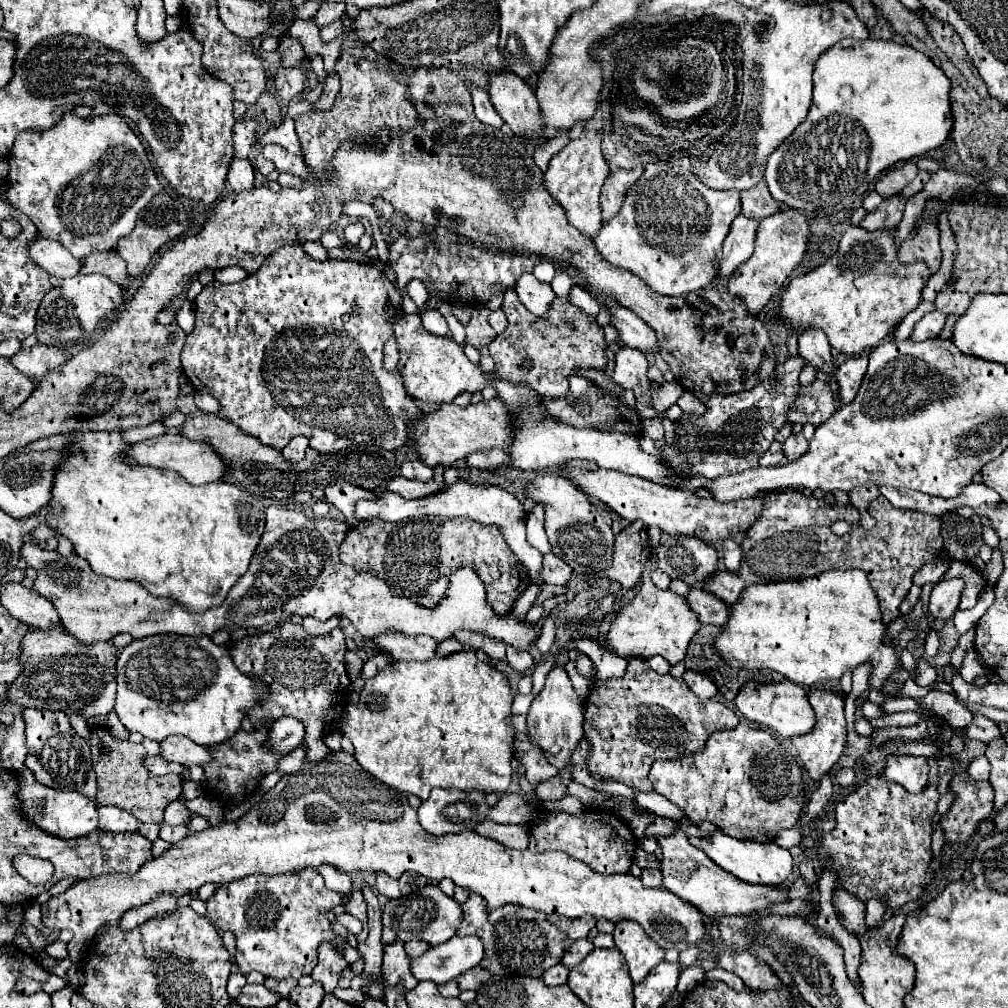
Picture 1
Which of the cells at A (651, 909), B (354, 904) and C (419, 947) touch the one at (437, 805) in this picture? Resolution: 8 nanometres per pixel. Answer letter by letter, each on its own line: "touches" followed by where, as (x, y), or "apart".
A: touches (440, 834)
B: apart
C: apart

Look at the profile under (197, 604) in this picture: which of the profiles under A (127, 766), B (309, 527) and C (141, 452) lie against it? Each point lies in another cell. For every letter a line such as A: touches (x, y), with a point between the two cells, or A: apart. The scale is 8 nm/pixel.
A: apart
B: touches (148, 589)
C: touches (169, 470)

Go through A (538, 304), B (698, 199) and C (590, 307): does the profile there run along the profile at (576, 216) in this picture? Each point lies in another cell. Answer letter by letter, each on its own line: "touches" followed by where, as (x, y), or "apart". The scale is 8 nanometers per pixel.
A: apart
B: touches (598, 231)
C: apart

